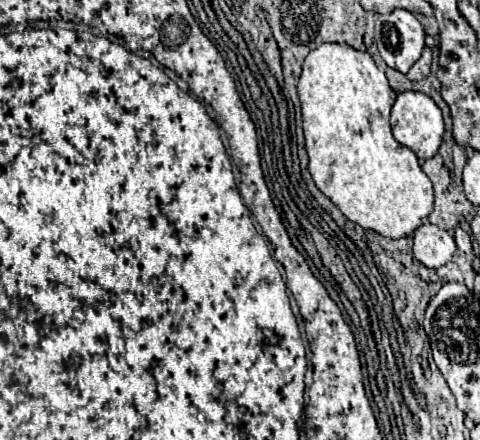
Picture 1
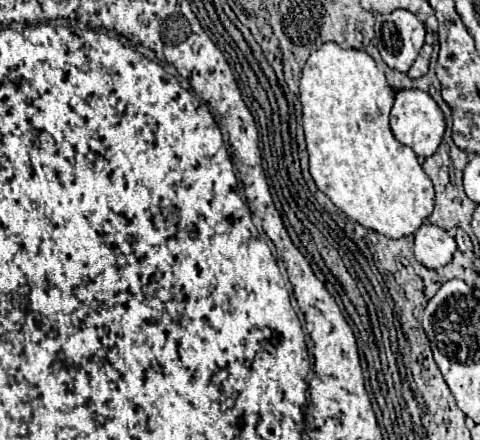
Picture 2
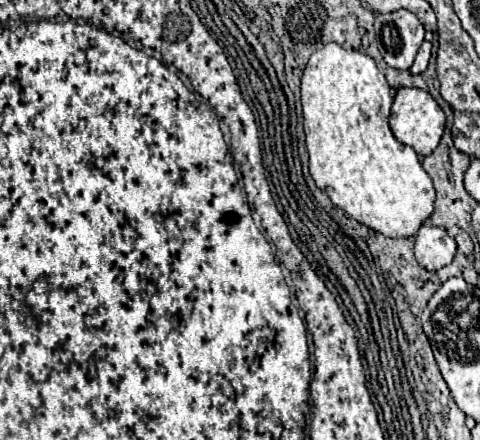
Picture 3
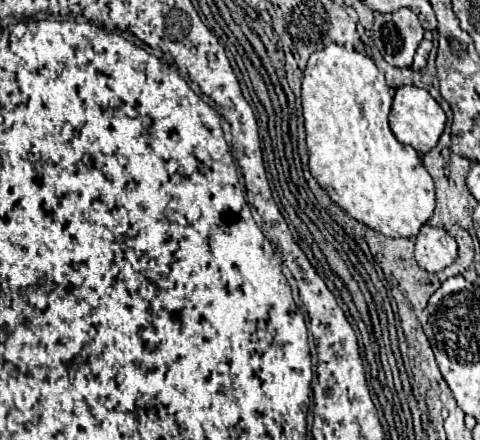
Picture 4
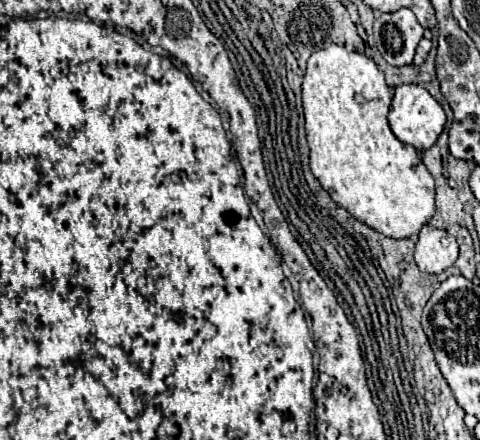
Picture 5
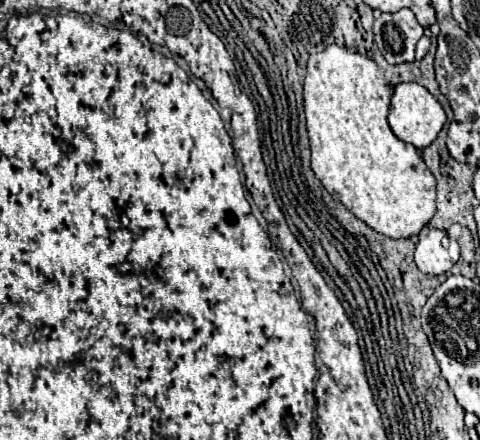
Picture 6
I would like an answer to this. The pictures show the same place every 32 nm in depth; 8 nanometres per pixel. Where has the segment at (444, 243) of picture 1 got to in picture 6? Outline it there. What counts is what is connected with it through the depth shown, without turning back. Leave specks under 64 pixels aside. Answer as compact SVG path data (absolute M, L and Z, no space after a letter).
M424 226L420 240L416 244L416 266L424 274L444 274L448 272L460 256L458 242L450 238L444 230Z

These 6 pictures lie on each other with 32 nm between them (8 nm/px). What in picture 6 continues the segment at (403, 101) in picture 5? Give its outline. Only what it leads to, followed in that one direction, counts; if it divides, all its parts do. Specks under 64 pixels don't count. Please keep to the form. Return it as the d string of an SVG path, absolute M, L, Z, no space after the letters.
M408 82L408 84L398 84L394 88L388 124L390 124L392 132L396 134L396 138L400 138L402 142L414 144L418 150L424 150L426 146L430 146L436 140L444 122L446 122L444 108L424 86L420 86L416 82Z

